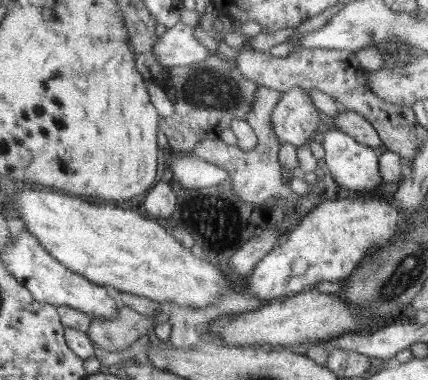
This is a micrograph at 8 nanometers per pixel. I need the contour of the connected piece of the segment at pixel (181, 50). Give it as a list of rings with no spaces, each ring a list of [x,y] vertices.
[[[179,21],[159,37],[155,43],[155,58],[167,67],[197,65],[211,53],[205,44],[195,38],[194,26]]]

